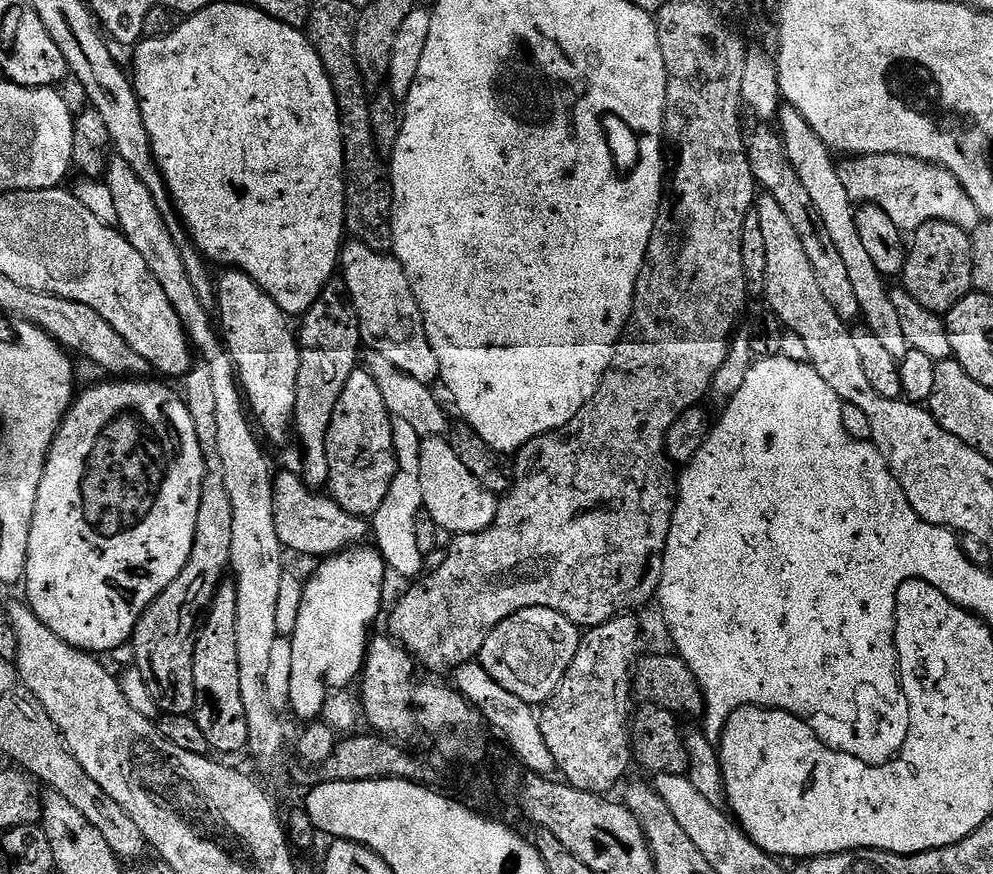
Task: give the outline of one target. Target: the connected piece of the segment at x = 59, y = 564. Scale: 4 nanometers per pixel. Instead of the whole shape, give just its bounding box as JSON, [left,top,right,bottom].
[22,378,204,654]

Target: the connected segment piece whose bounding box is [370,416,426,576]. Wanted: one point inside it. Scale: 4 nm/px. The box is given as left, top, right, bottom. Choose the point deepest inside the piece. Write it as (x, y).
(393, 525)

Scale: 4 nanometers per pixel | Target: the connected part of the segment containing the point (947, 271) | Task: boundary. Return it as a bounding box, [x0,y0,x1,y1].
[902,220,972,314]

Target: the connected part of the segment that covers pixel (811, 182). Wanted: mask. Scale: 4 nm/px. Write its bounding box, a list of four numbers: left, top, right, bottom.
[778,106,909,360]

